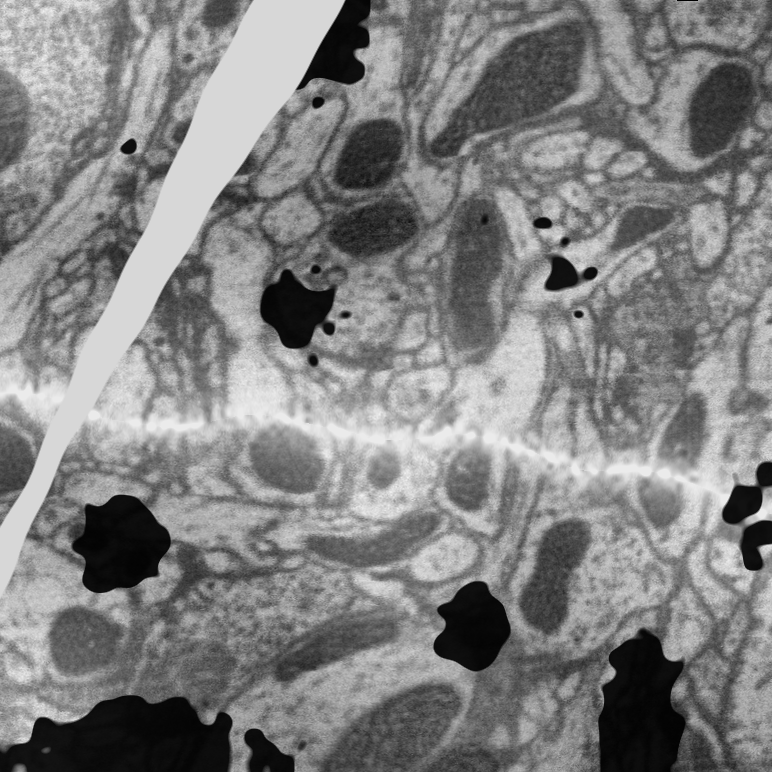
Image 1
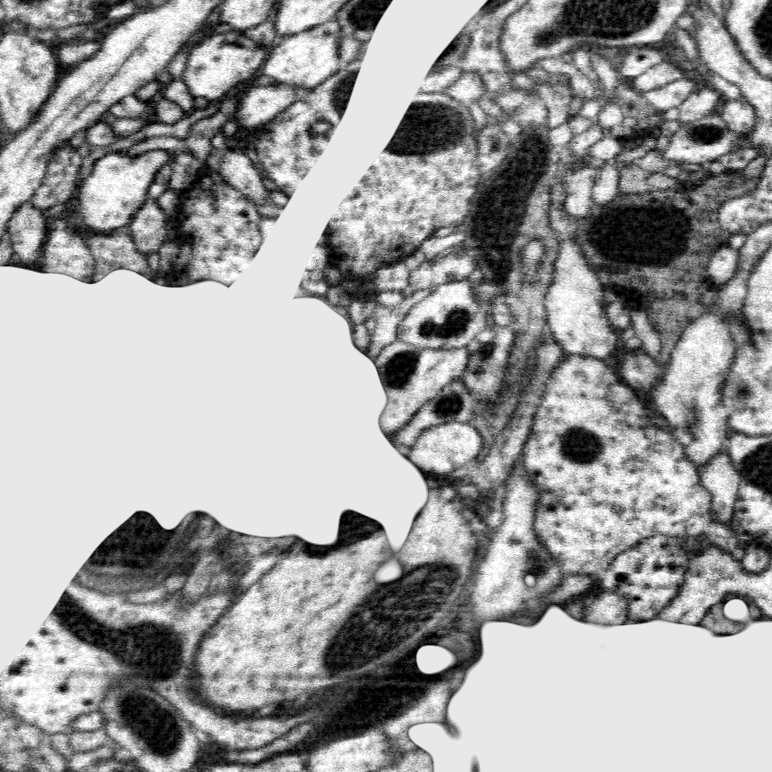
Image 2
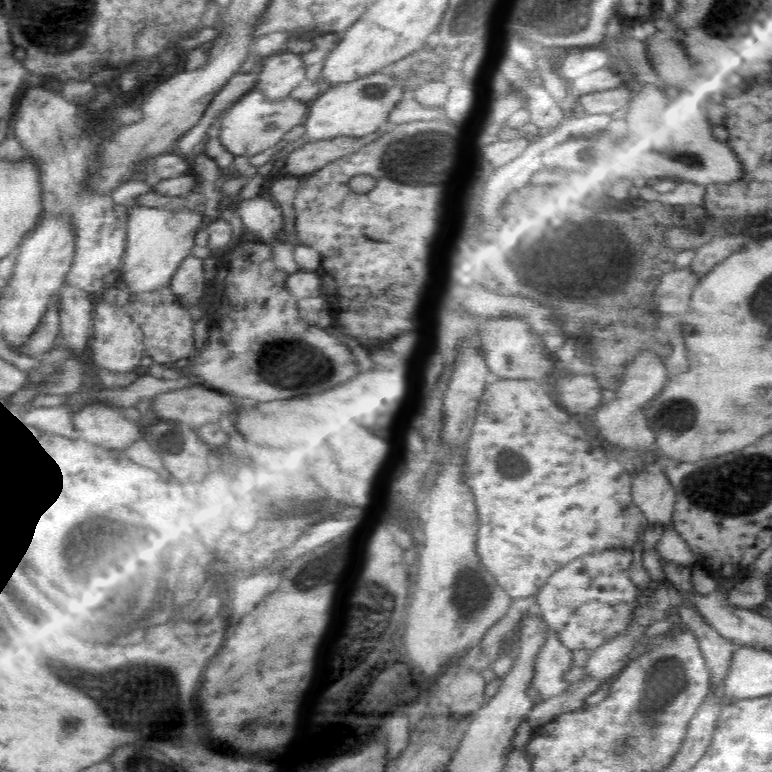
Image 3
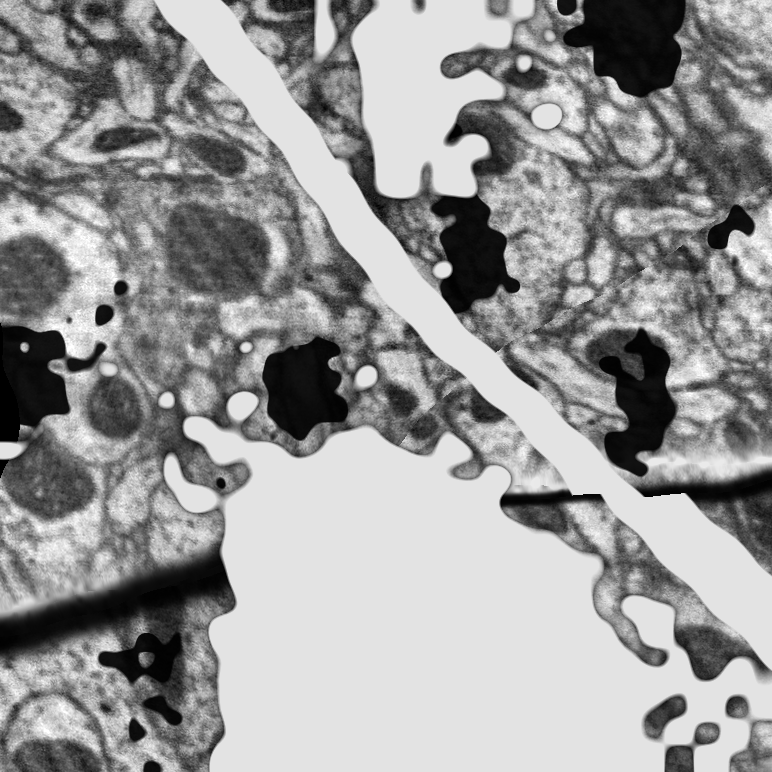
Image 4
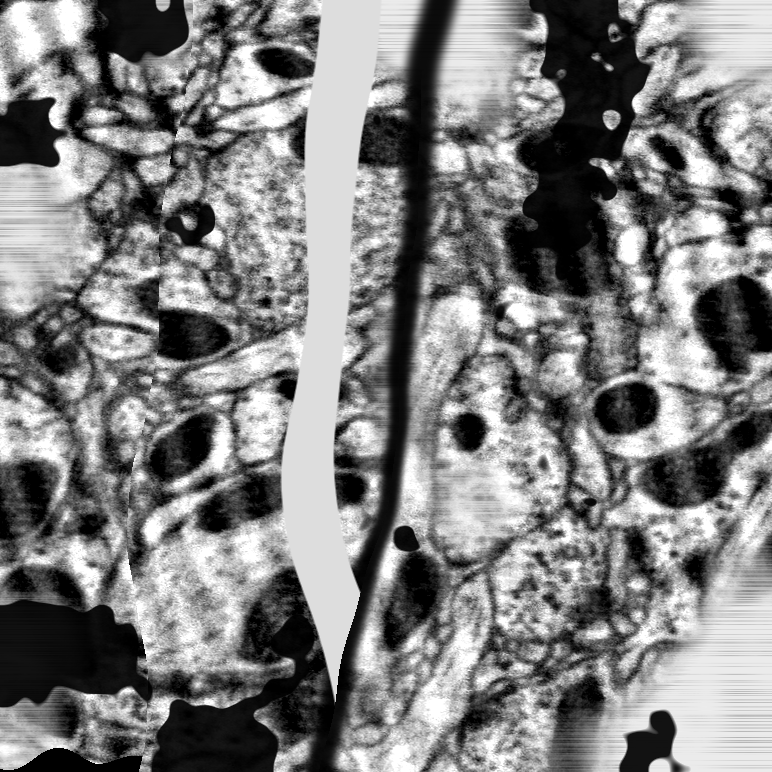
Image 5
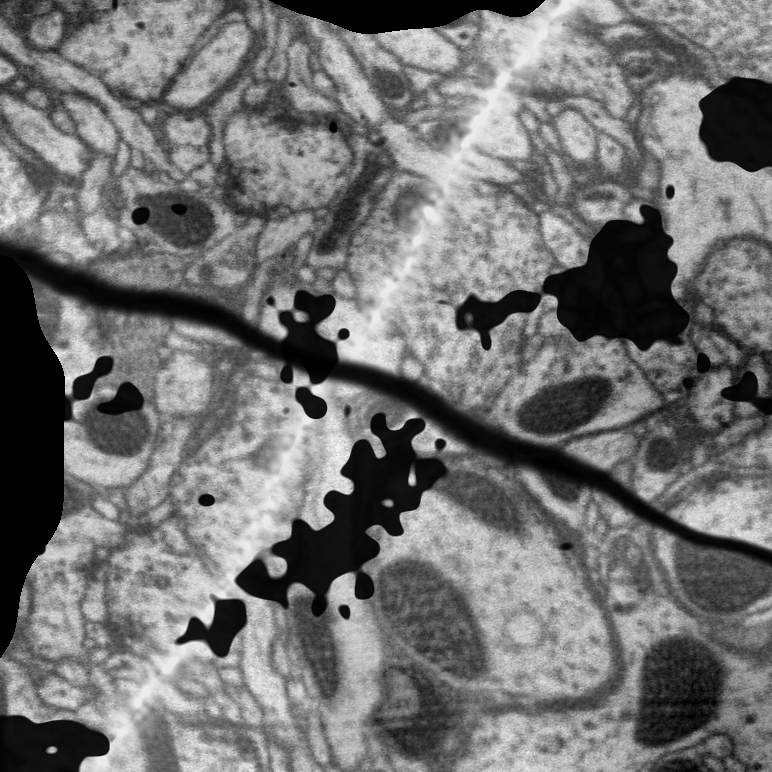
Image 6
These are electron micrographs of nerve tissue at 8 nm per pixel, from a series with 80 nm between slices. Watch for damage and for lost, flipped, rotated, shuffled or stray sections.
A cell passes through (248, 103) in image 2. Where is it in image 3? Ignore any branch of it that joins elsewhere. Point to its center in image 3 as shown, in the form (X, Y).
(311, 156)

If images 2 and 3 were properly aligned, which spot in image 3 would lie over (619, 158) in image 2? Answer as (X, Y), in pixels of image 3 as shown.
(567, 167)

